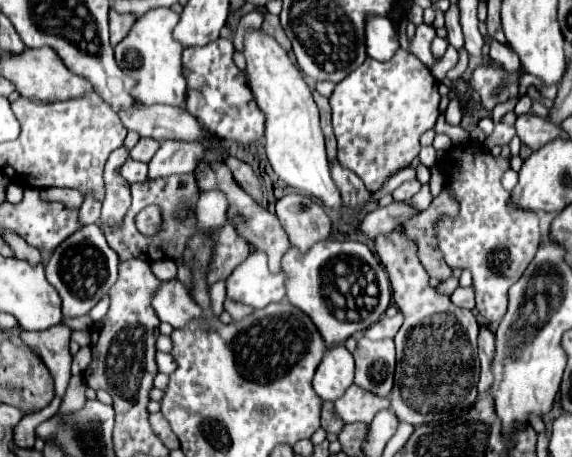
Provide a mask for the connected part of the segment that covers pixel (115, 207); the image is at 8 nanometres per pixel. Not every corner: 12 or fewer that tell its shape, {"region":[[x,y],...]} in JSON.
{"region":[[119,147],[105,165],[101,221],[119,225],[131,205],[119,173],[129,149]]}

